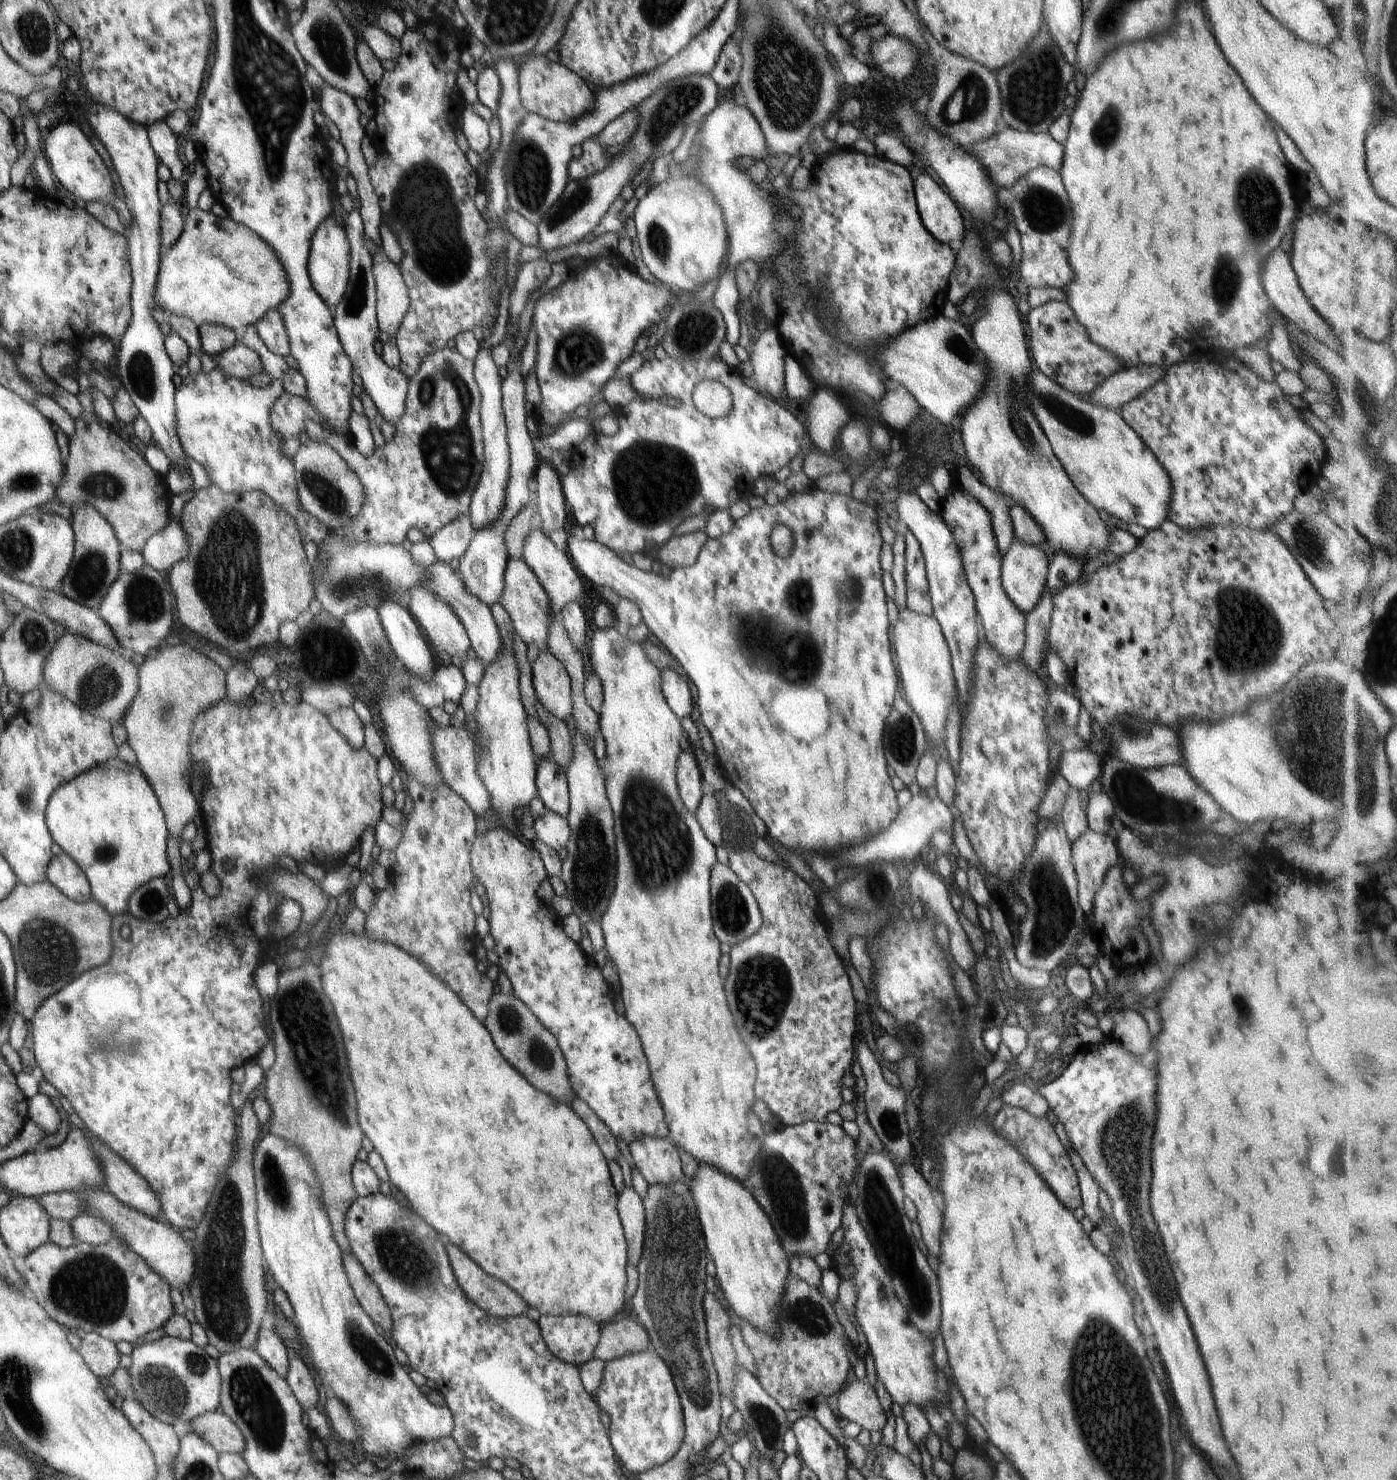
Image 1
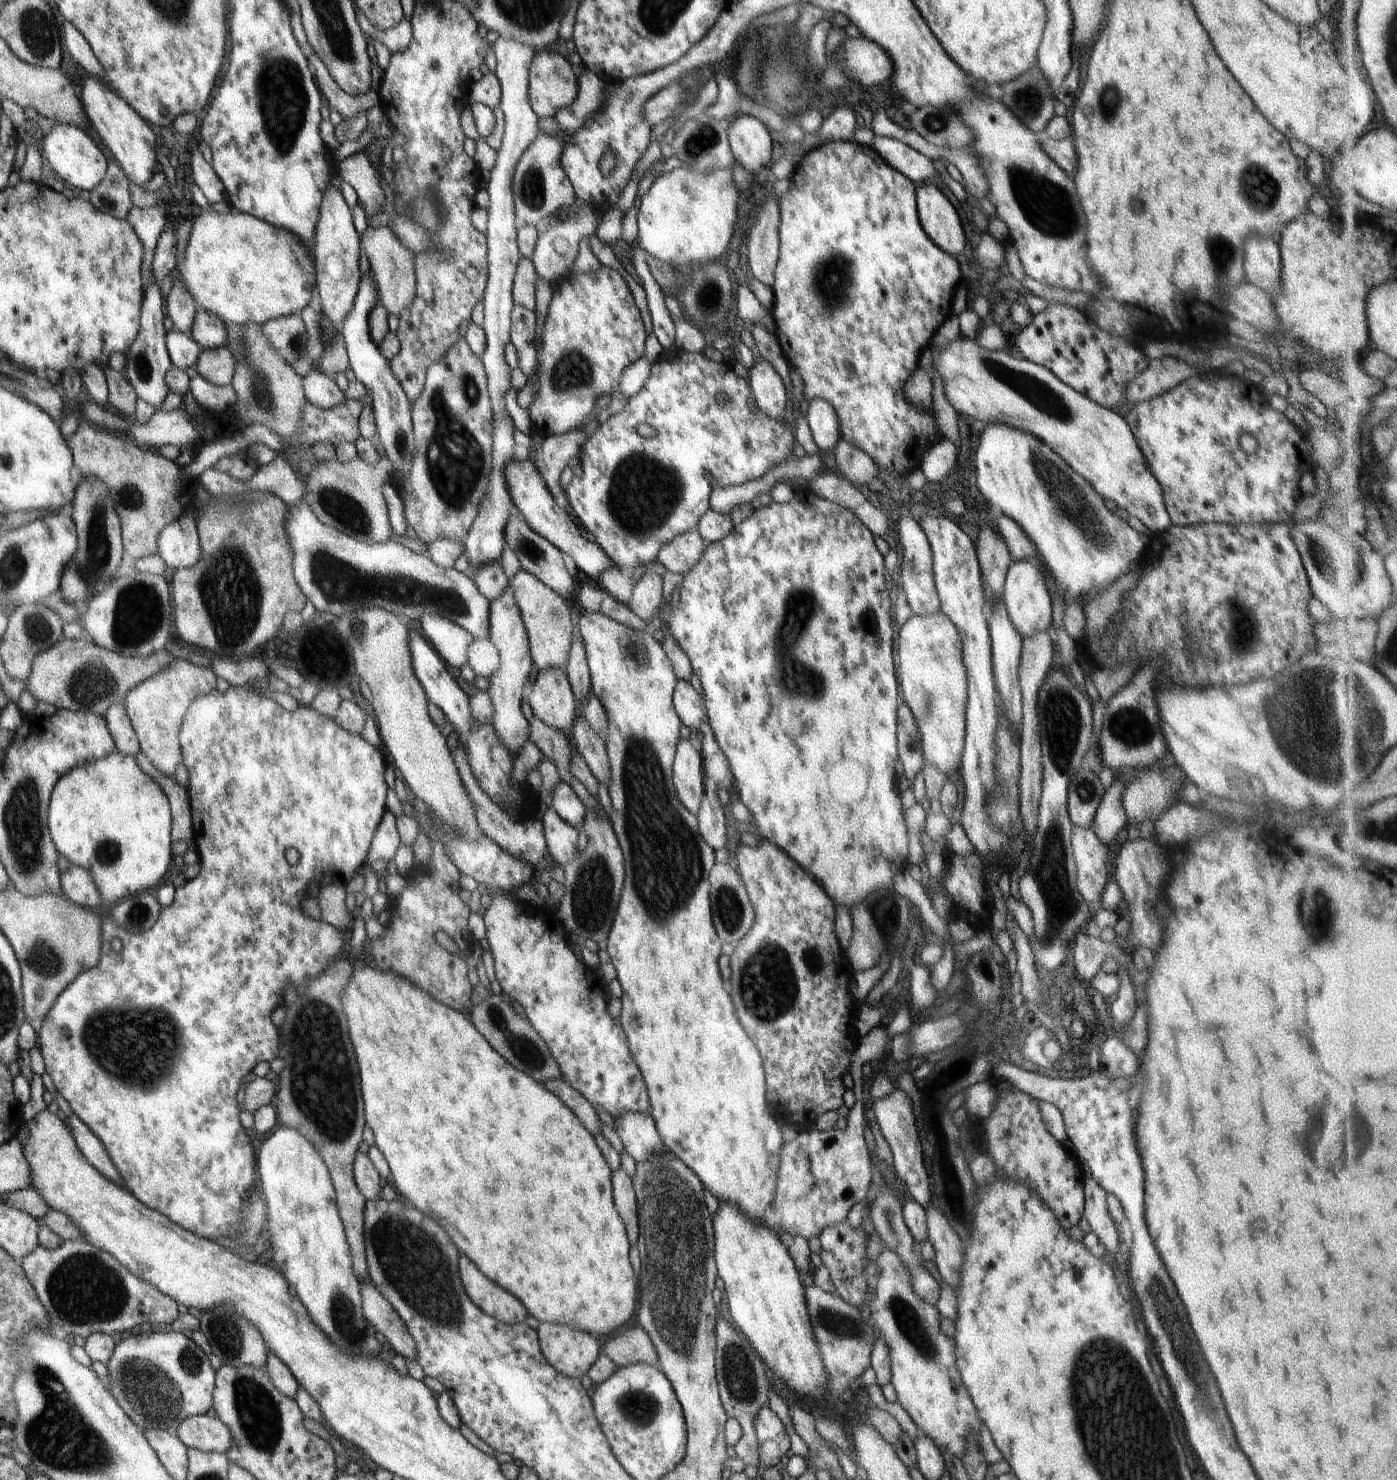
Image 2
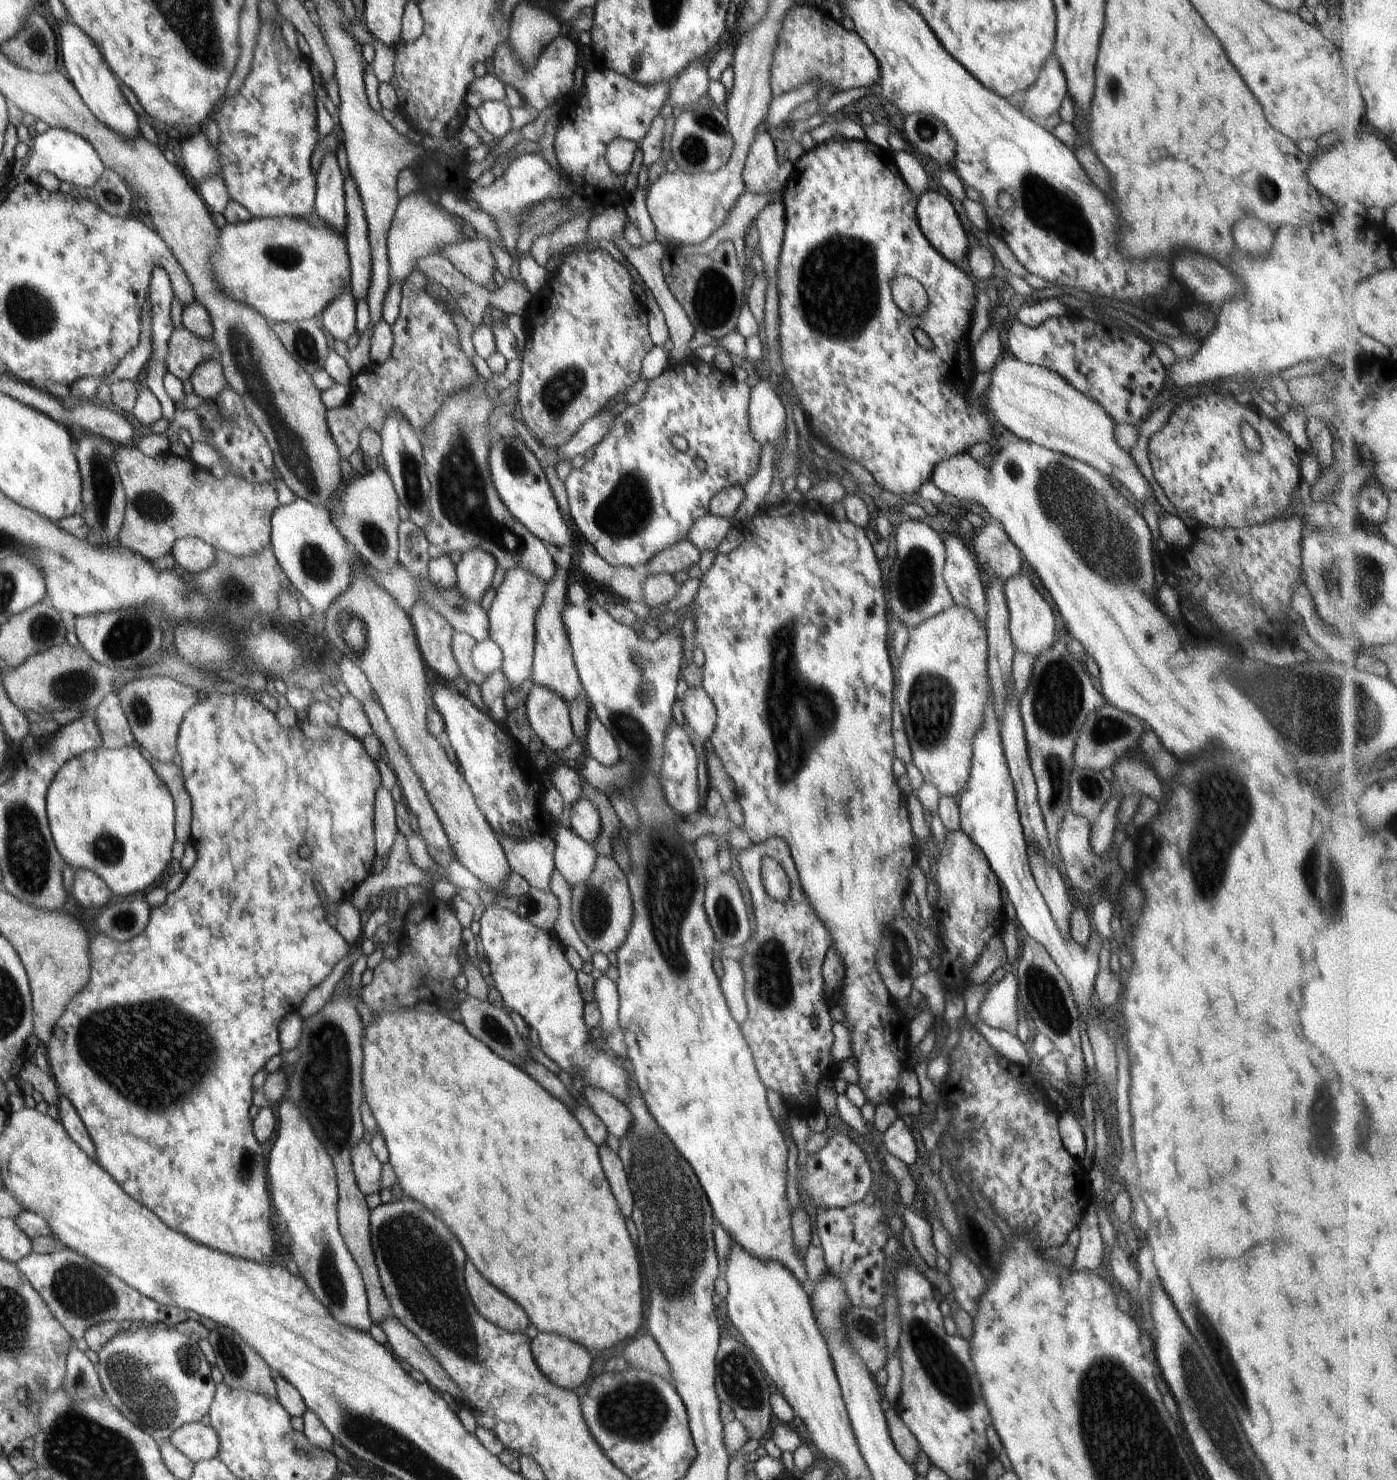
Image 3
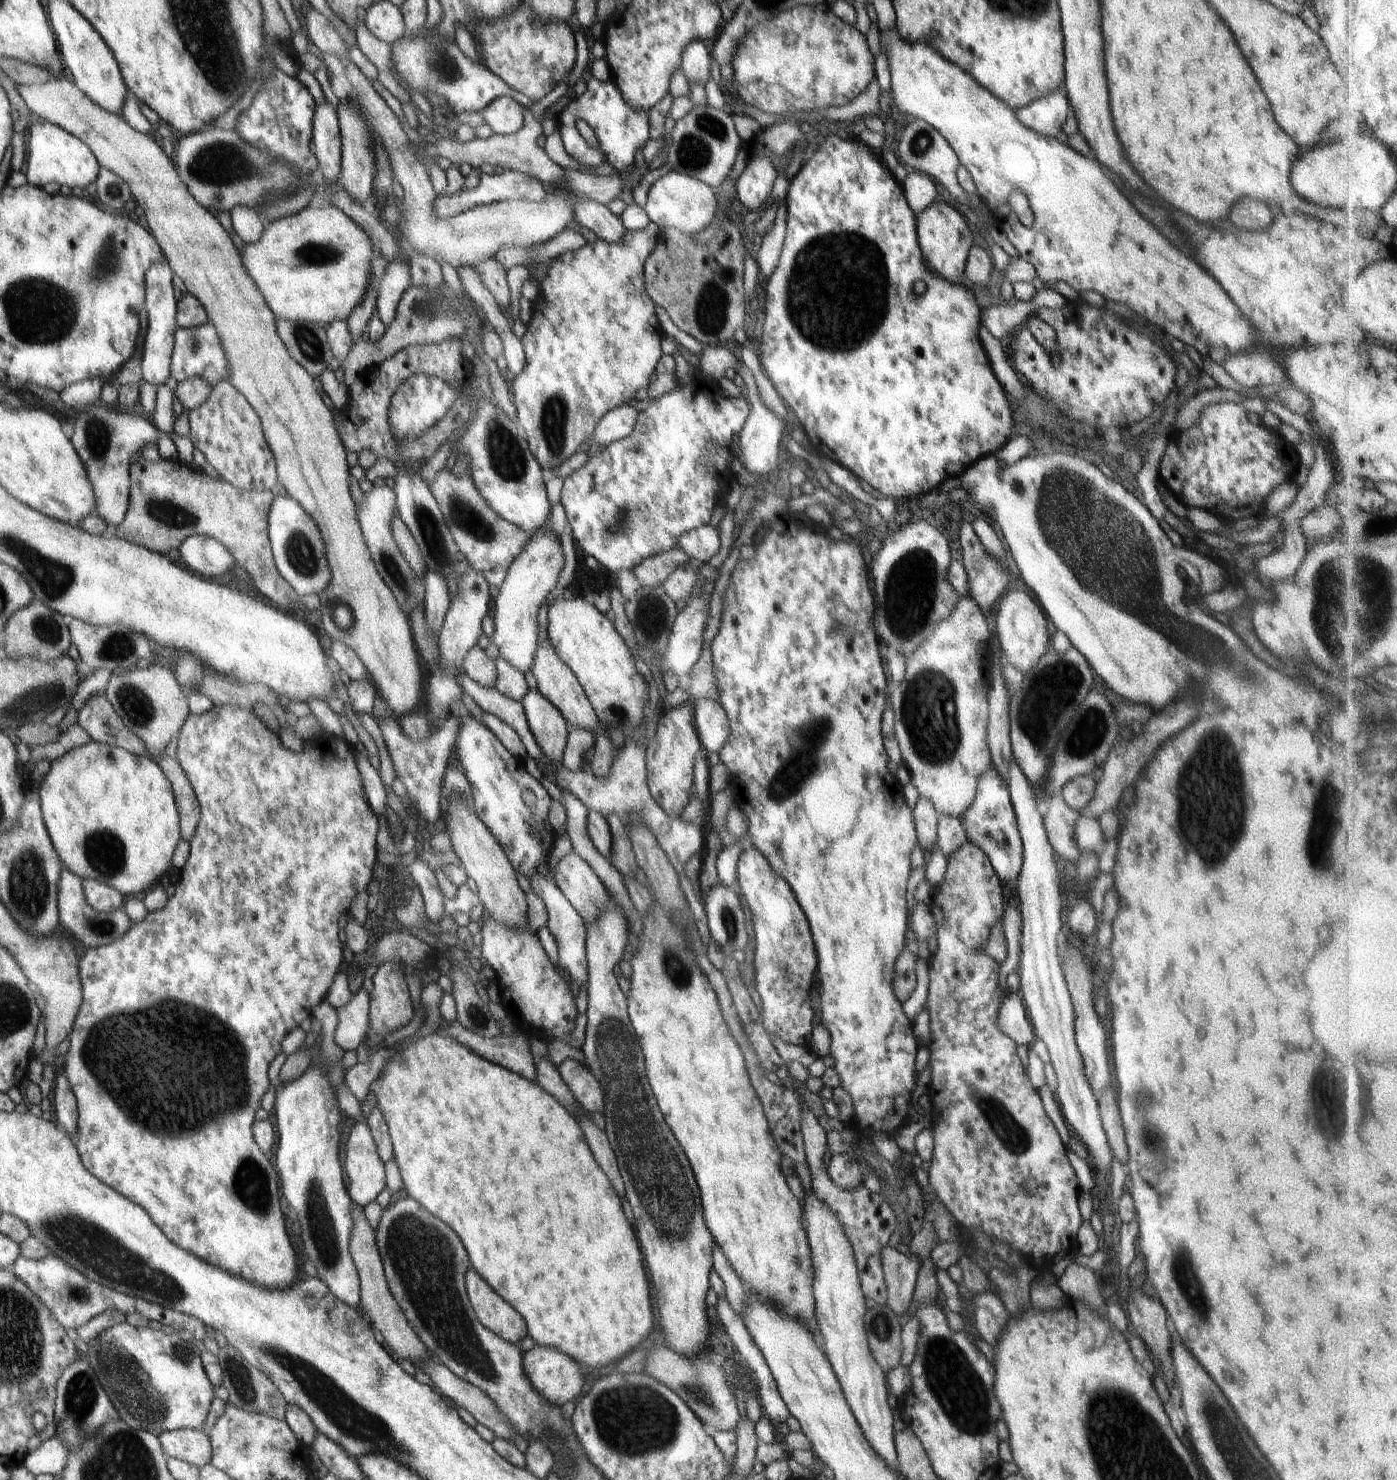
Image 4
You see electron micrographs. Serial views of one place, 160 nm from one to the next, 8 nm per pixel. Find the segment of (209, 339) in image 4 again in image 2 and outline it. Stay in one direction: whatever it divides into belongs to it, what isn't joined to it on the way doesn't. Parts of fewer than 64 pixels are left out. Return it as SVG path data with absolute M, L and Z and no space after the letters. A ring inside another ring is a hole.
M174 329L167 333L166 344L170 360L176 368L186 371L197 364L200 348L190 335Z

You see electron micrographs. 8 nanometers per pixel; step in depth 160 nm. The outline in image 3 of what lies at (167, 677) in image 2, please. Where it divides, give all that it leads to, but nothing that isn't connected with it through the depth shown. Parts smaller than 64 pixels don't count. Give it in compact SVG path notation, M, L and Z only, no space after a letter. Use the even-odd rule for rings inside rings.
M167 676L136 677L116 692L128 719L136 745L145 748L156 760L169 763L177 754L177 738L184 715L198 700L198 693Z

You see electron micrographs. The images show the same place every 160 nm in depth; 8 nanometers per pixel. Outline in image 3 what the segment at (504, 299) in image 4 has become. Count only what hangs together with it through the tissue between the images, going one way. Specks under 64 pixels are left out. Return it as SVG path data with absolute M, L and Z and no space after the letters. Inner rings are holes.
M486 238L464 240L462 243L446 245L439 253L446 257L466 278L474 284L486 287L498 279L496 260Z

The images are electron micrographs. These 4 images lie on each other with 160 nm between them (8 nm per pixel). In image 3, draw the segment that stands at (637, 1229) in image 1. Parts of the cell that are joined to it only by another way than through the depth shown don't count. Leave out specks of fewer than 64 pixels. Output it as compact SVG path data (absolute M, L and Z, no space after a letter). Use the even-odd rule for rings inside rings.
M606 1144L598 1147L604 1174L612 1186L622 1214L628 1218L633 1213L633 1194L620 1157Z

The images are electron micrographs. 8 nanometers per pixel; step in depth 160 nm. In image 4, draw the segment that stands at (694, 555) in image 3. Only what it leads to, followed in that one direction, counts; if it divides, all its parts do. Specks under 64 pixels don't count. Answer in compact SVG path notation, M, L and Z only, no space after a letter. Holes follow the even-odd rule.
M678 547L651 556L634 565L632 572L642 587L660 587L661 584L686 561L689 556Z

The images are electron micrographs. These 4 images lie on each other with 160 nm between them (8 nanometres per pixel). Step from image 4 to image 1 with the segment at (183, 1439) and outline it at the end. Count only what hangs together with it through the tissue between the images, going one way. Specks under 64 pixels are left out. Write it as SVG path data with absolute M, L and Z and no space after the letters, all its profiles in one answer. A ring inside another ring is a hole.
M222 1412L204 1413L190 1421L190 1433L208 1441L218 1454L240 1455L245 1449L245 1440L240 1429Z

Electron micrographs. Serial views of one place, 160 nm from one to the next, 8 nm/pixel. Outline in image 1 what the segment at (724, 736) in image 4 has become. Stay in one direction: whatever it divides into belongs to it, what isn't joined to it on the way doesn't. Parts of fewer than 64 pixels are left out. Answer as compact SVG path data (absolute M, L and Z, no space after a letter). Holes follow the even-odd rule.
M672 669L661 670L661 687L670 710L680 719L690 717L694 704L694 692L688 680Z

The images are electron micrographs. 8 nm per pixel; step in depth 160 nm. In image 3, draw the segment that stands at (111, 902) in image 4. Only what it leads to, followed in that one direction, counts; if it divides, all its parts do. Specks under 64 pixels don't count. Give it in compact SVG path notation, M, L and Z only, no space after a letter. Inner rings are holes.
M75 869L73 896L84 908L100 908L111 903L112 892L108 885L92 871Z

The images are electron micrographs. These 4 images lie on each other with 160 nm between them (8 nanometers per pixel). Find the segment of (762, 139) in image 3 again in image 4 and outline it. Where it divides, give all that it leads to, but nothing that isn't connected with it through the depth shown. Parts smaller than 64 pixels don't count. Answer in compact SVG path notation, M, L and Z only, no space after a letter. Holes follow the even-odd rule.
M768 157L750 158L735 184L735 194L748 212L760 210L767 202L776 178L778 174Z

